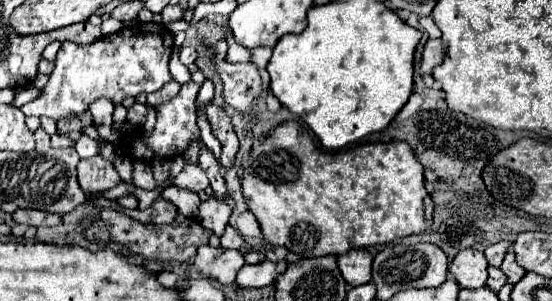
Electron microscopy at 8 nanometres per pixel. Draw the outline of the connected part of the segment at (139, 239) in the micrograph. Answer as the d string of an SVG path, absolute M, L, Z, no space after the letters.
M108 208L100 212L100 218L102 218L102 222L110 228L110 234L112 234L112 240L114 240L114 242L126 246L132 254L144 256L146 260L188 262L188 260L196 254L198 246L208 244L208 238L210 238L210 232L206 232L206 228L202 228L198 220L186 218L186 216L182 216L182 214L178 214L172 224L164 224L164 226L140 224L140 222L128 218L126 214L116 212L116 210L108 210Z

